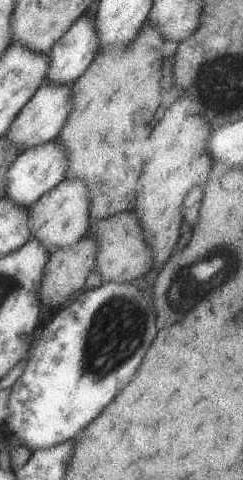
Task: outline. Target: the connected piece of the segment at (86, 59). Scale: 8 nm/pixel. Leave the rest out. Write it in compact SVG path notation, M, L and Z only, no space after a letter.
M80 16L50 50L46 81L72 85L92 64L100 51L95 16Z

